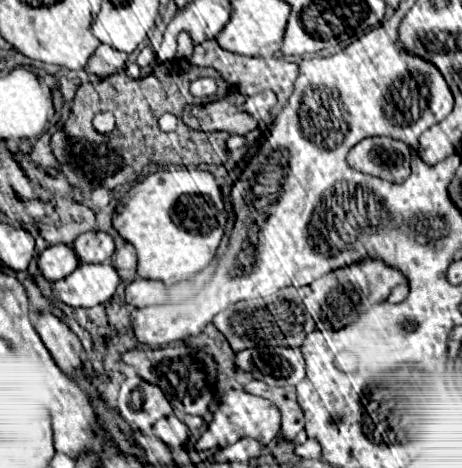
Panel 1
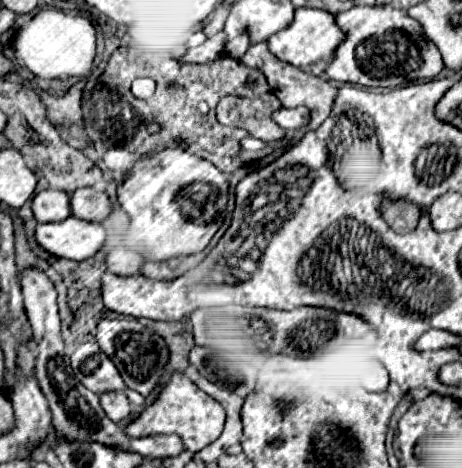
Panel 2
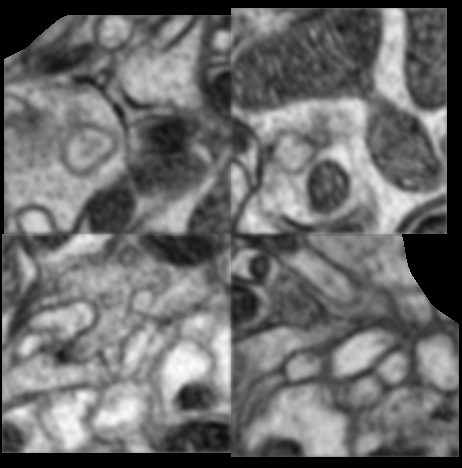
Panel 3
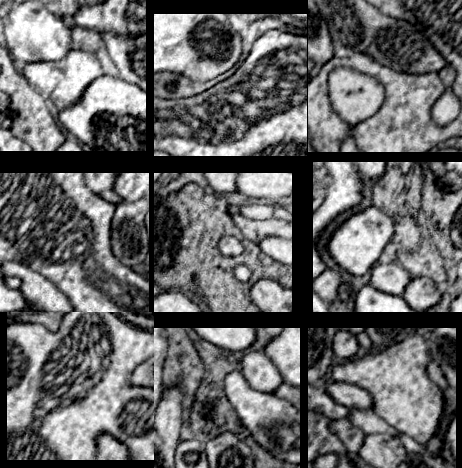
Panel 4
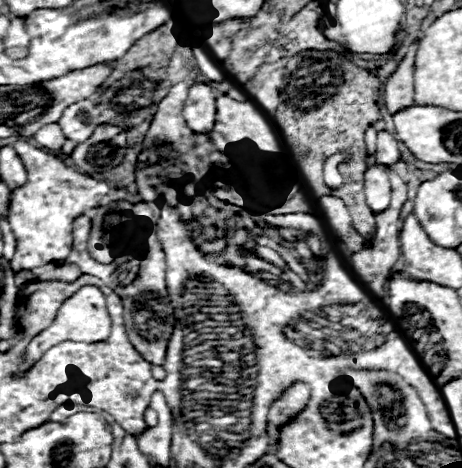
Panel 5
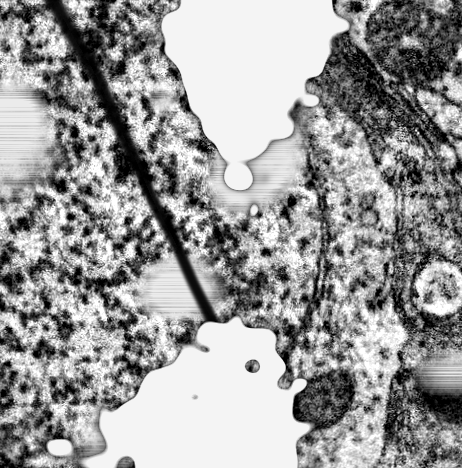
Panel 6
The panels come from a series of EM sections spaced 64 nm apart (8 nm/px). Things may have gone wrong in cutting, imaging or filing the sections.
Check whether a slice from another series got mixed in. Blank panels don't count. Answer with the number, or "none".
6

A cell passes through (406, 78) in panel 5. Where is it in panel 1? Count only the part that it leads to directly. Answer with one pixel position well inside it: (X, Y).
(106, 61)

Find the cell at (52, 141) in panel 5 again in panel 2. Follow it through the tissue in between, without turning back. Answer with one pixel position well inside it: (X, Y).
(116, 404)

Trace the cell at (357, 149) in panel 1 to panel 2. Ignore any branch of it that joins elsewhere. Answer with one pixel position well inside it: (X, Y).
(402, 216)

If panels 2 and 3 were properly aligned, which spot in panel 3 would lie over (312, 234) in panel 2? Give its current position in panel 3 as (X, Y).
(382, 57)

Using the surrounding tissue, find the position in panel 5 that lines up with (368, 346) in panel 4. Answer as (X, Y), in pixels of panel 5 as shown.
(65, 159)

